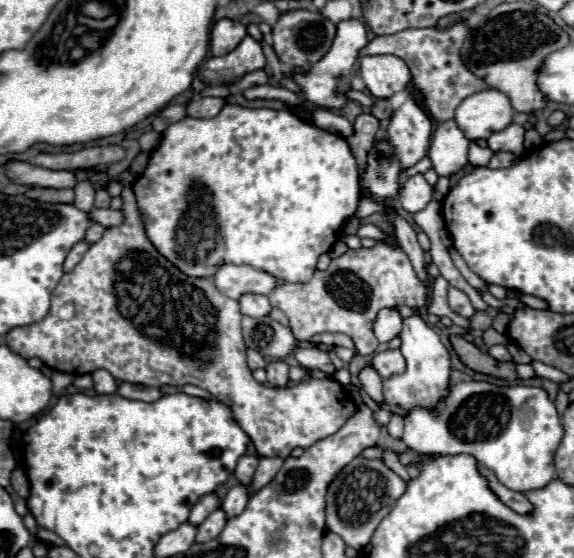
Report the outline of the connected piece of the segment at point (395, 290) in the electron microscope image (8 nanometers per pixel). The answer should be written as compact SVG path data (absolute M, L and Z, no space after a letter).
M376 243L372 249L346 251L332 259L330 267L326 271L316 271L310 283L278 283L268 299L272 307L278 307L288 317L292 335L298 341L308 341L318 333L344 333L356 343L358 355L372 355L378 349L378 339L372 333L378 311L396 305L422 309L426 305L426 293L428 289L416 279L404 251Z

